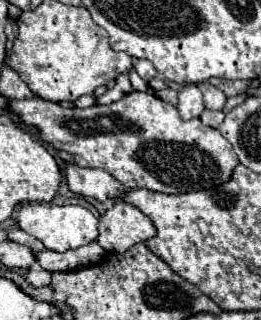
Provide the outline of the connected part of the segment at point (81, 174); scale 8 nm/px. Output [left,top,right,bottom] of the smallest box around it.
[66,163,126,201]

